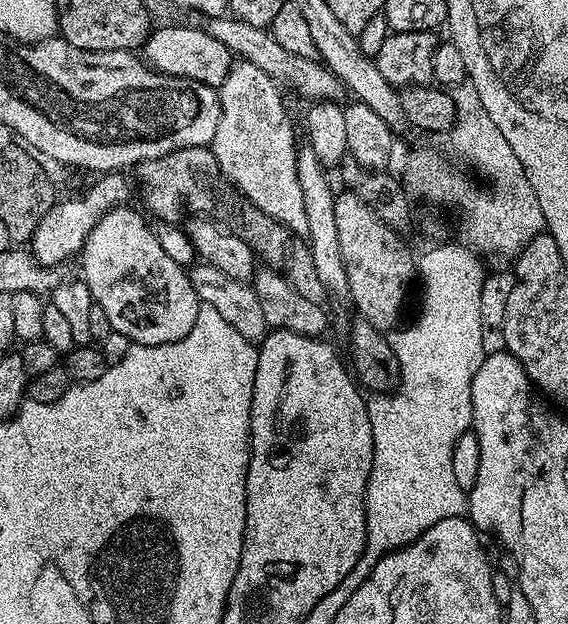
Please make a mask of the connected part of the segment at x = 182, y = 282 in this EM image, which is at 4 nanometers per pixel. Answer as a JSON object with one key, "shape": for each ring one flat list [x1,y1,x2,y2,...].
{"shape":[[131,205,117,206,95,222,83,243,82,259,81,278,89,285,95,305,105,309,111,330,125,333,132,344,169,345,181,341,193,329,200,302,190,274,161,249,154,226,147,224]]}

